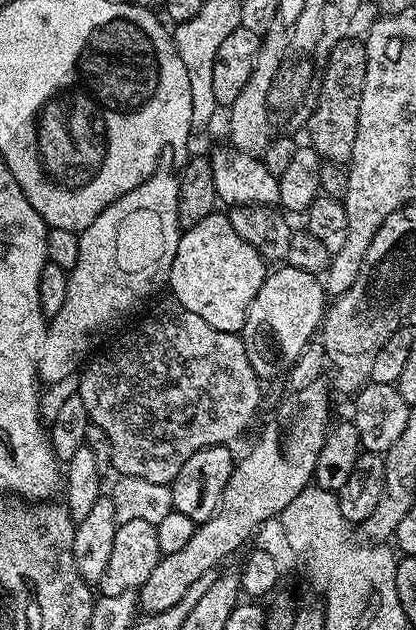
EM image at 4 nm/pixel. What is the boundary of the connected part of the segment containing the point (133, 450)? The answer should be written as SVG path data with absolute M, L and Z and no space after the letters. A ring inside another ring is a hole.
M177 303L170 305L158 305L135 329L127 331L123 337L115 336L110 346L99 348L83 364L78 377L78 397L84 399L84 408L88 410L90 424L100 427L104 435L108 435L108 443L112 443L112 463L114 473L123 477L135 477L136 479L148 479L148 483L160 483L169 485L180 475L180 467L196 455L196 451L211 449L213 445L230 445L241 435L242 431L249 425L254 417L254 412L258 409L258 404L262 401L262 385L258 382L258 373L254 370L254 365L250 362L252 358L251 350L245 340L237 333L228 331L216 331L200 315L192 315L188 307Z

